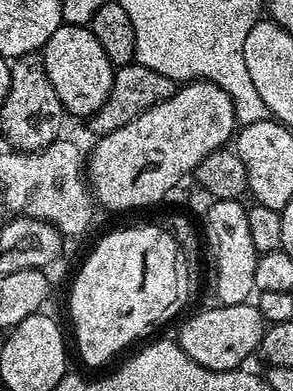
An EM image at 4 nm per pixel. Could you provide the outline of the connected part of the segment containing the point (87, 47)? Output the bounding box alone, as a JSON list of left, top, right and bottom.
[41,23,116,117]

